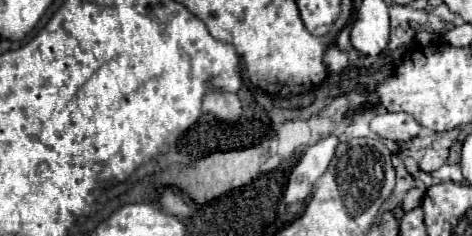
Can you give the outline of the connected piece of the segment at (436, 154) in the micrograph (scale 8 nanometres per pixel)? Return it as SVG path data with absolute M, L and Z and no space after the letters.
M429 147L425 151L421 163L419 163L421 171L435 171L435 169L439 169L447 161L447 155L449 155L449 149L433 149L433 147Z

